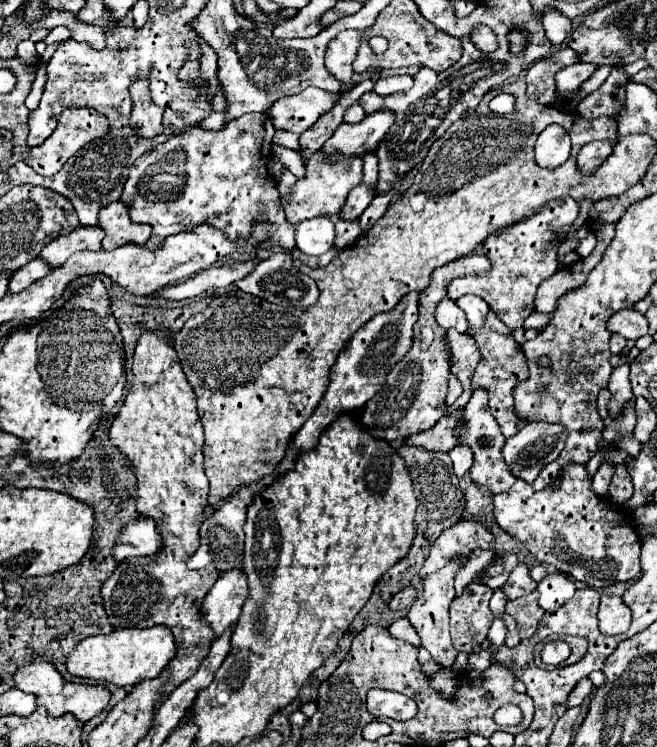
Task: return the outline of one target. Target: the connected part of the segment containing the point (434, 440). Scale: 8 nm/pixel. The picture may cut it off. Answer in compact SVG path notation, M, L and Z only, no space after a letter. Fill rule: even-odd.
M462 413L456 415L444 415L436 425L426 429L424 433L412 435L402 441L402 445L410 447L422 447L424 451L450 451L452 447L458 445L458 433L456 433L456 423Z

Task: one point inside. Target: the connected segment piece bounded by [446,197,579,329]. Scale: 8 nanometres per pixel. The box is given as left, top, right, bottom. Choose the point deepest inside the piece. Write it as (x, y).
(522, 257)

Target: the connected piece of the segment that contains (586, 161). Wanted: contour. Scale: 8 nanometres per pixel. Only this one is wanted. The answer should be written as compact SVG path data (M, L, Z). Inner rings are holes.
M593 141L582 147L577 155L577 166L580 173L592 173L613 151L613 144Z

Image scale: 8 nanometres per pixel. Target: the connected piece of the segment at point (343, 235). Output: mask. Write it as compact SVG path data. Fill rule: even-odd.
M336 221L336 249L344 249L350 247L358 237L362 235L358 221L350 223L350 221Z

